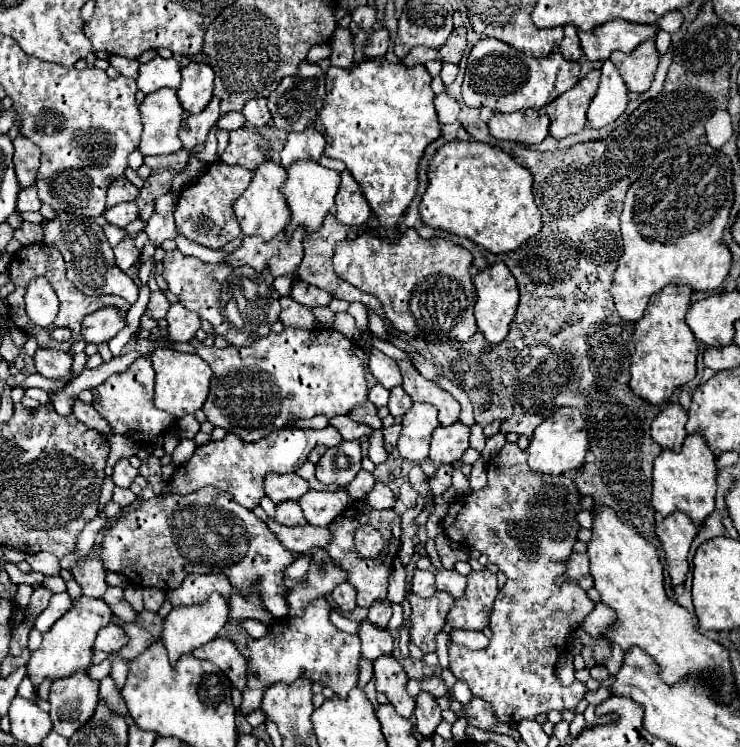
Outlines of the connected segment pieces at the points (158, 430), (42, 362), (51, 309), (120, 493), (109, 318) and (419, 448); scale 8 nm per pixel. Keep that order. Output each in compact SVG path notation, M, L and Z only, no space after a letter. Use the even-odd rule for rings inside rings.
M148 356L134 360L126 372L112 374L100 386L96 386L96 400L92 406L112 426L114 434L128 436L140 446L152 444L154 438L162 436L174 426L174 422L178 422L178 418L172 418L172 414L154 406L154 368Z
M38 348L34 354L34 364L38 374L46 378L68 378L72 366L72 354L54 348Z
M36 276L28 284L24 302L26 302L26 314L36 326L52 326L58 314L58 298L46 278Z
M114 488L114 502L120 504L120 508L126 508L128 504L132 504L136 498L136 494L132 490L126 490L126 488Z
M106 306L96 314L88 314L82 322L84 342L108 342L126 326L126 316L116 306Z
M414 402L408 414L402 416L402 434L398 438L398 452L402 458L418 462L428 458L430 436L436 426L440 426L436 418L438 410L432 404Z

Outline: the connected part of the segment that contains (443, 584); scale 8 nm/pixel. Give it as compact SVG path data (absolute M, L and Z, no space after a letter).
M438 568L434 576L436 576L436 588L438 588L438 590L450 592L454 598L458 598L460 594L464 594L466 578L460 576L458 572L452 572L452 570L448 570L448 568Z

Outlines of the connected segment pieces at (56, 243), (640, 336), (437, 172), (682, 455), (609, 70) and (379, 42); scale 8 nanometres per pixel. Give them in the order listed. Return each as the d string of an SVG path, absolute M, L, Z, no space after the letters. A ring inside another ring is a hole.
M56 212L52 220L46 220L40 224L44 238L42 244L52 246L64 256L66 262L66 274L74 282L74 286L82 294L118 294L126 298L130 304L136 302L138 298L138 288L132 282L128 274L124 274L116 262L114 262L114 252L104 236L104 230L100 224L96 224L90 218L80 218L68 212Z
M664 286L656 296L650 298L644 318L634 324L634 354L630 362L630 388L632 392L650 402L662 404L666 402L672 392L696 376L696 354L698 344L692 330L686 326L684 316L690 308L690 294L688 286Z
M454 140L436 150L428 166L428 188L420 202L420 216L426 226L464 236L492 254L516 250L524 240L536 236L542 228L542 216L532 194L530 172L504 150L474 140Z
M700 434L686 436L680 452L662 450L652 470L652 506L658 514L668 516L676 510L688 514L694 524L706 520L714 510L716 494L716 458Z
M606 60L602 64L602 78L598 92L588 108L588 122L594 128L608 126L626 110L626 104L628 104L628 90L624 86L624 80L618 74L616 66L610 60Z
M380 28L380 30L374 30L364 46L364 56L366 58L382 58L388 50L388 30L386 28Z

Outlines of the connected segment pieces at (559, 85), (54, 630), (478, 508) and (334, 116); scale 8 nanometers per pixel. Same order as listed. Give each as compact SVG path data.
M482 36L470 50L466 76L462 84L462 100L466 106L488 106L496 112L518 112L522 108L534 108L552 102L562 92L570 90L580 78L580 64L568 62L560 52L548 54L548 58L532 58L520 54L506 42Z
M80 596L78 600L72 602L72 608L54 622L50 632L44 634L40 648L30 656L28 660L28 676L34 686L40 686L44 678L56 680L74 674L76 670L86 670L92 664L92 654L94 654L94 638L96 632L112 622L112 610L104 600L100 598L88 598Z
M508 442L494 458L490 458L486 474L486 488L460 496L450 504L450 512L444 518L444 532L450 540L488 554L490 562L494 562L498 570L506 574L508 582L499 590L490 614L492 638L488 648L474 652L465 646L454 648L454 644L450 644L450 670L456 678L466 680L474 696L494 706L494 714L500 722L516 724L522 718L534 720L536 714L544 714L550 710L574 710L576 704L584 698L586 686L578 680L569 687L562 686L554 676L554 666L560 654L568 650L568 638L572 638L574 628L578 628L594 608L594 602L586 596L578 582L564 580L562 584L556 584L556 576L564 574L566 558L570 558L572 546L576 542L574 516L580 510L578 490L570 476L544 476L532 472L526 464L526 452Z
M364 60L346 70L336 66L326 70L324 108L314 126L328 138L324 156L342 160L350 170L340 174L342 182L336 194L336 218L340 224L364 224L372 208L384 228L394 228L412 202L418 188L416 170L422 152L440 136L430 80L424 66L408 68L402 62L390 64L386 60Z

